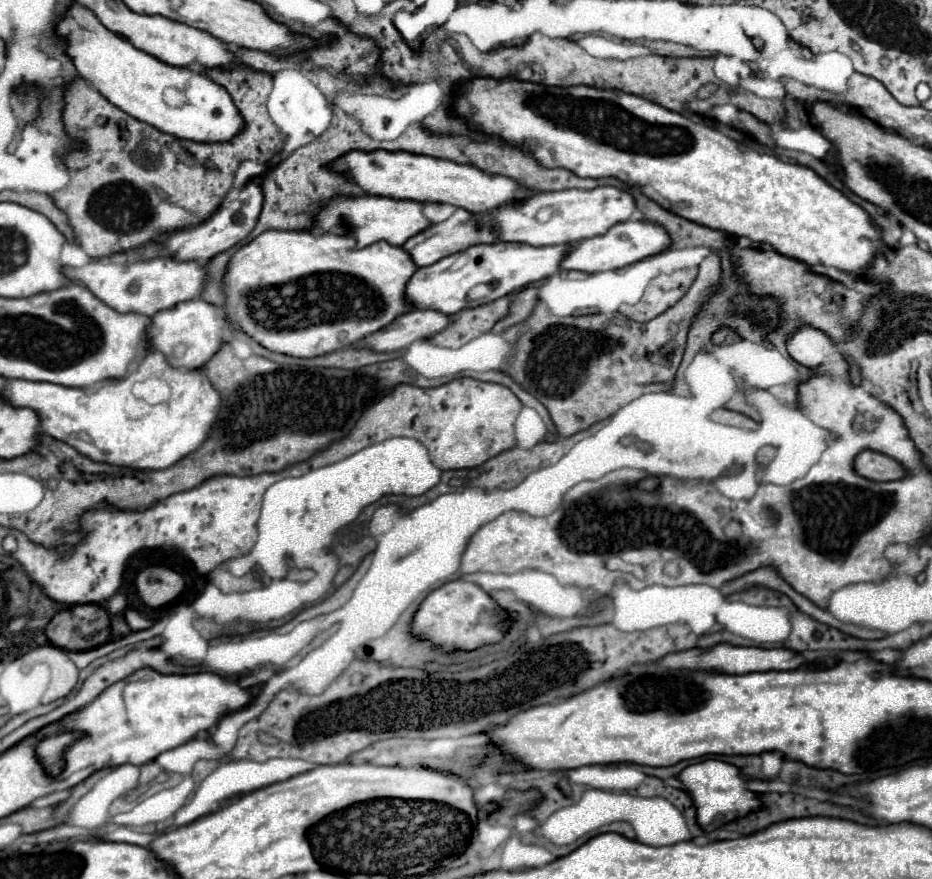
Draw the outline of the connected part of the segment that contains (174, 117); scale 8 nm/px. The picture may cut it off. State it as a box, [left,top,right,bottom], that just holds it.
[62,2,244,144]

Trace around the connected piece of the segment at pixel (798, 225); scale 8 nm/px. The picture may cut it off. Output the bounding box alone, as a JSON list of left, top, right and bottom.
[454,78,880,274]

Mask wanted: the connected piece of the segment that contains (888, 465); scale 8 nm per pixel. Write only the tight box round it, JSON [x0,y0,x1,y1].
[854,450,908,480]

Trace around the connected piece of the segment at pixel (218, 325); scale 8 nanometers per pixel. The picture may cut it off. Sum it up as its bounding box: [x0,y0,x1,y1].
[150,298,228,368]

